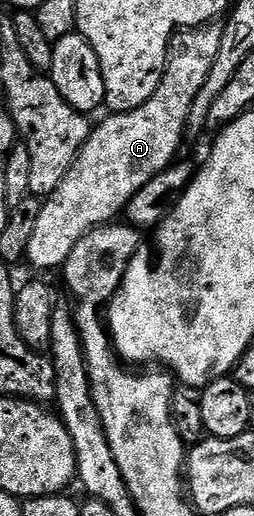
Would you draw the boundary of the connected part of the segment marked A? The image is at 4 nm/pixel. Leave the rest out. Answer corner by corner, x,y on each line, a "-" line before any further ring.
214,21
202,27
181,29
169,41
169,60
155,93
143,105
110,114
90,130
87,141
67,177
41,204
35,234
27,245
25,259
41,271
64,268
71,249
96,227
104,227
128,207
131,197
159,173
173,166
181,138
186,138
189,114
223,41
223,26

